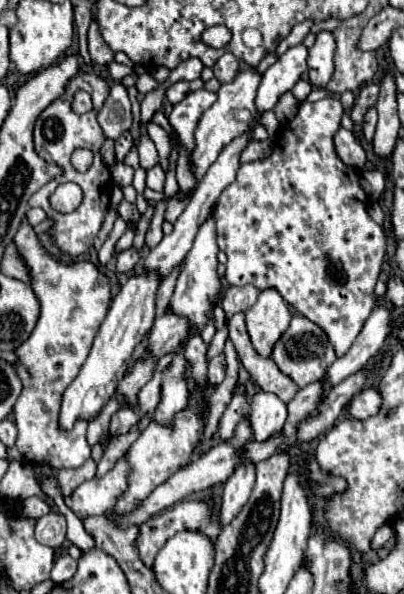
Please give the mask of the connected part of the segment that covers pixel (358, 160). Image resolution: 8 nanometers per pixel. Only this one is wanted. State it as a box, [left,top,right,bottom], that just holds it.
[335,128,367,168]

